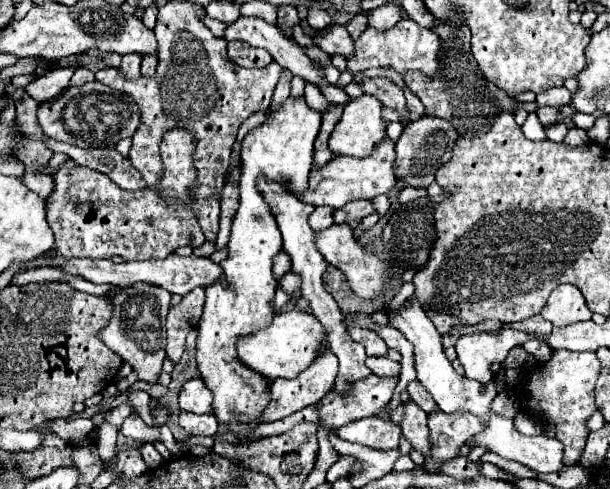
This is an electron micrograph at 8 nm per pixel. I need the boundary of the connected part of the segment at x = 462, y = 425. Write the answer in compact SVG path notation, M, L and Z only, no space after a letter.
M441 410L431 414L427 424L431 430L431 462L425 460L423 466L431 472L439 472L441 462L457 456L457 450L483 428L479 418L467 412L445 414Z

